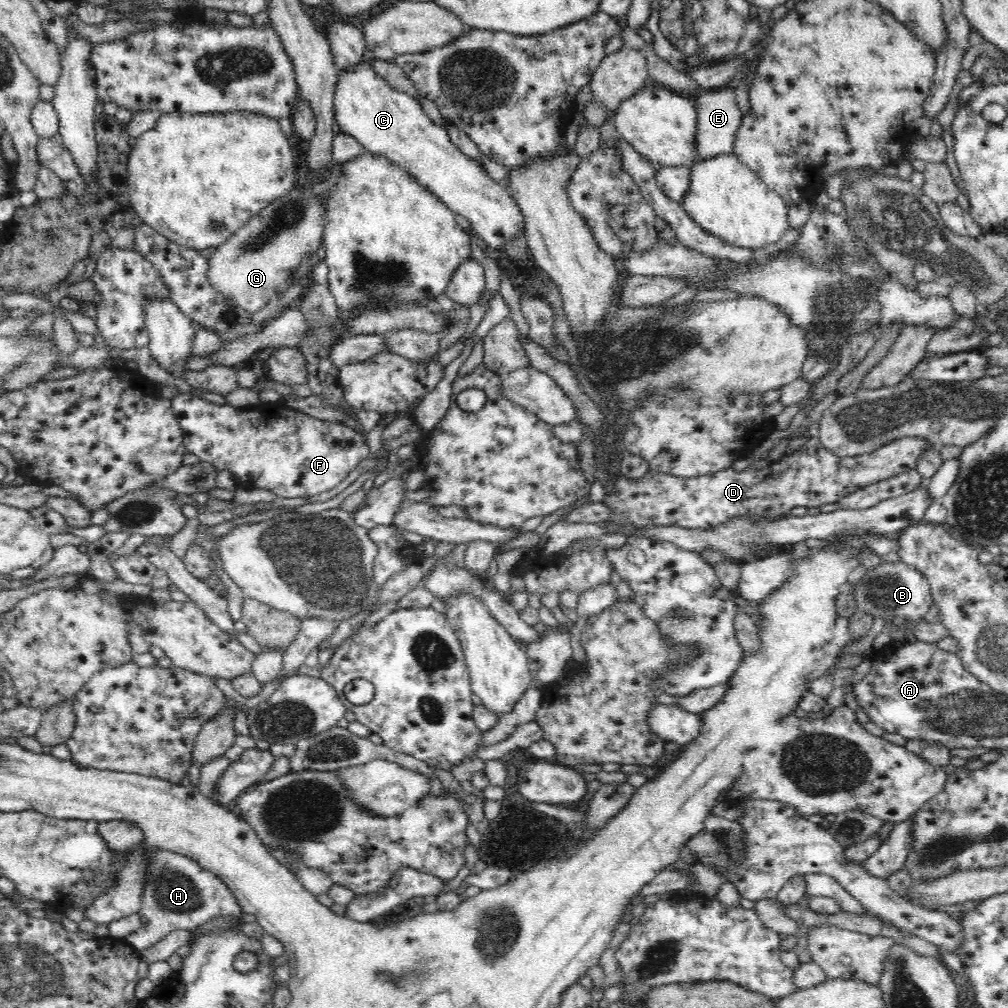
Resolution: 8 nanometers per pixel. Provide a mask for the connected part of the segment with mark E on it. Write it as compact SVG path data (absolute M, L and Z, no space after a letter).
M736 83L732 85L711 90L708 93L695 98L698 116L696 126L696 162L694 164L721 154L730 154L734 150L736 133L742 126L743 114L736 103Z

